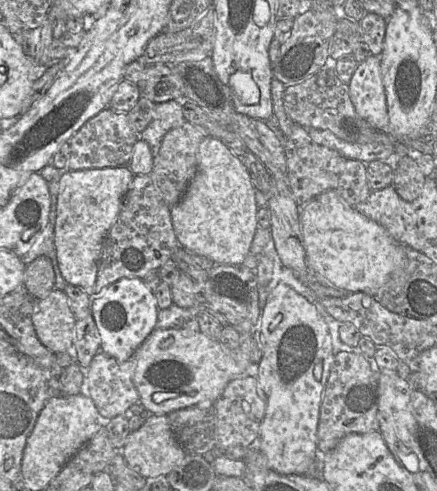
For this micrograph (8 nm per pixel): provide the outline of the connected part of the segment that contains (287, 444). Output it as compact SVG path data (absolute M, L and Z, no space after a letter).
M280 282L268 294L261 318L261 335L264 349L257 364L257 381L264 394L266 411L260 426L259 450L269 466L279 474L304 475L315 472L320 405L335 355L328 325L314 303Z

